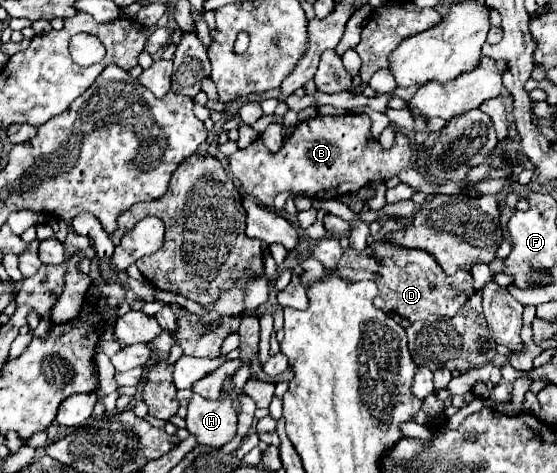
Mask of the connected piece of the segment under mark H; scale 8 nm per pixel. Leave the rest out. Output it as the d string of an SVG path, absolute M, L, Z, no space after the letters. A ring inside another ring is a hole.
M193 394L185 422L199 446L221 450L237 430L237 400L229 394L221 394L221 400L203 400Z

